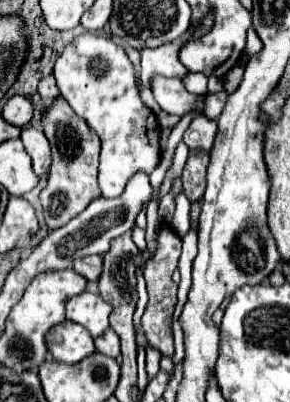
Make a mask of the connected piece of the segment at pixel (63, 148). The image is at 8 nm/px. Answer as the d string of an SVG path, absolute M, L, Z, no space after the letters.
M57 96L51 100L43 112L43 132L53 150L53 164L49 170L49 182L41 190L41 204L45 210L45 224L55 230L63 226L63 218L73 218L79 212L79 204L91 202L101 196L97 184L97 166L101 142L99 136L81 120L71 108L69 102Z

